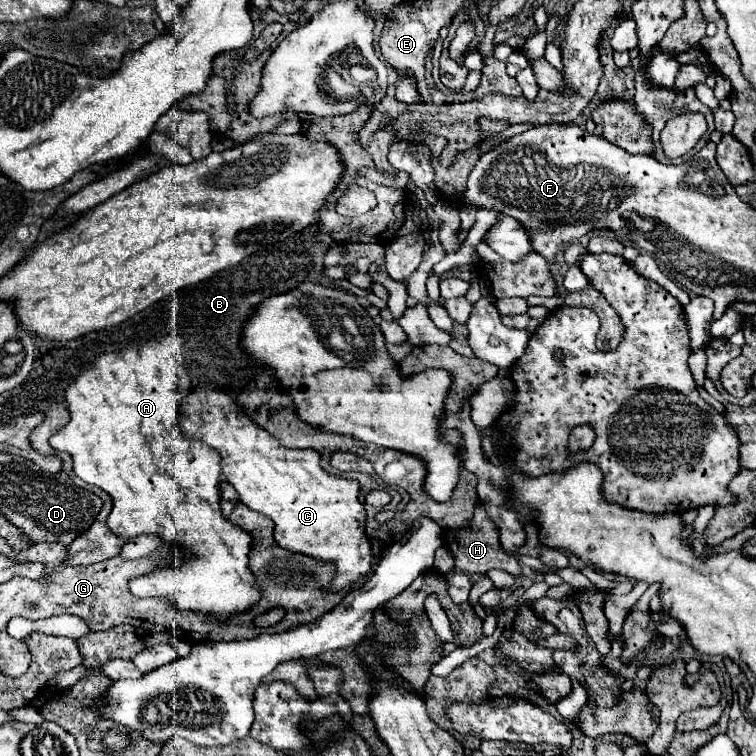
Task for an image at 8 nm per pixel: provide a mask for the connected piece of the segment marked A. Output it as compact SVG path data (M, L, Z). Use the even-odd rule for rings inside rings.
M170 333L158 339L118 347L118 351L114 345L94 347L94 361L72 377L64 391L70 421L50 437L50 445L54 451L64 451L72 457L76 465L74 471L82 481L104 489L112 497L114 507L108 517L108 527L114 533L126 539L156 533L162 543L180 545L180 551L188 555L188 561L180 567L158 569L130 581L130 591L136 597L168 597L176 609L194 609L224 621L228 615L246 611L250 605L258 603L260 591L248 569L250 533L230 523L220 513L220 457L210 445L188 439L180 429L180 405L192 389L182 345L182 335Z

